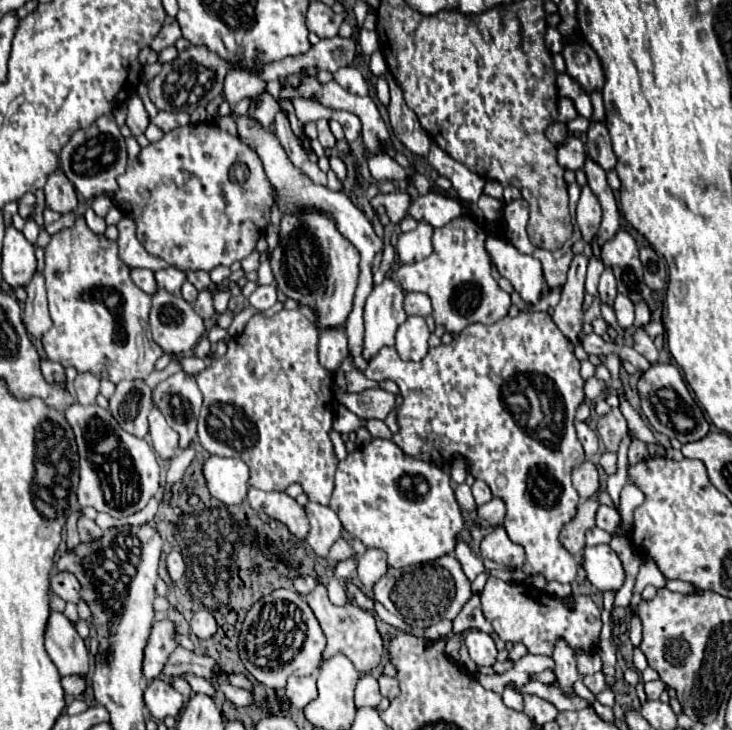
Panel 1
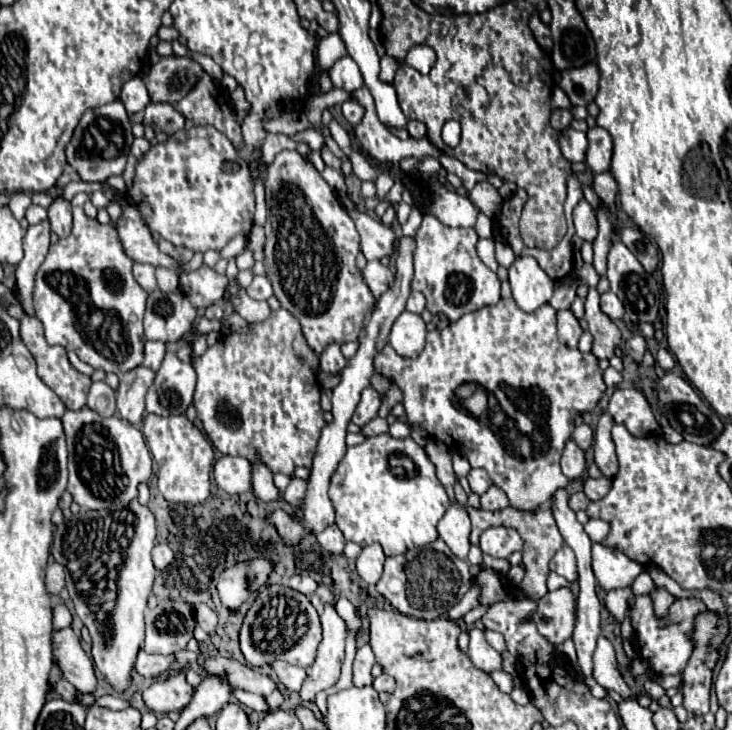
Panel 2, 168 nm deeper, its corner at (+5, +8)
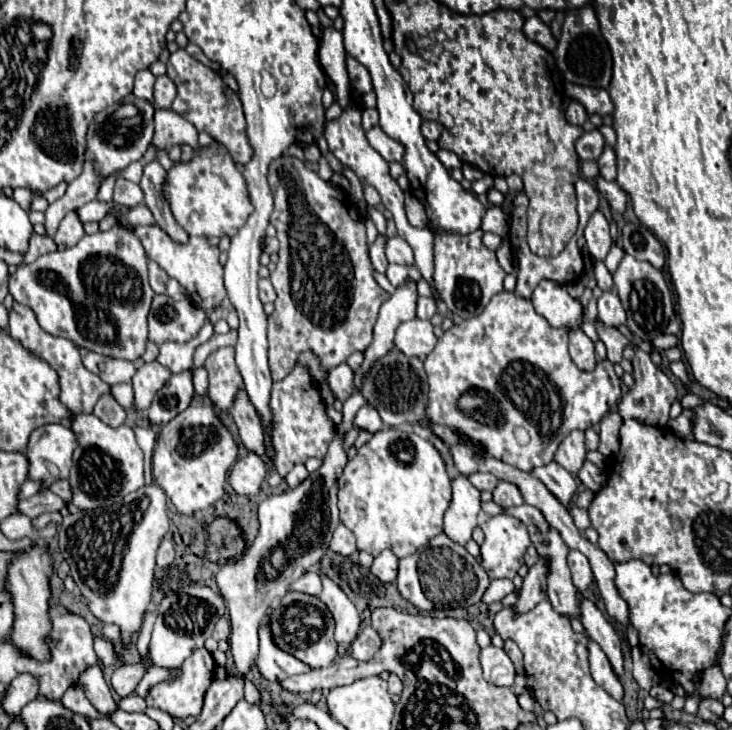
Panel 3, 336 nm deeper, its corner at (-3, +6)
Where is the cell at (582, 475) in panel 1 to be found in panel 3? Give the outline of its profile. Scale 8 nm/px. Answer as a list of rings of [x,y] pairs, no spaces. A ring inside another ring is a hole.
[[[573,430],[563,444],[559,446],[557,454],[555,454],[555,462],[561,464],[567,472],[571,472],[573,476],[581,470],[581,464],[585,462],[585,434],[581,430]]]

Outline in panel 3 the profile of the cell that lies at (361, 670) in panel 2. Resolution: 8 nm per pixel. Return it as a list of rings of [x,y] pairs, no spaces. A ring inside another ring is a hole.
[[[367,626],[367,628],[363,628],[363,630],[359,632],[359,636],[355,638],[353,648],[351,648],[351,656],[353,656],[355,660],[367,662],[367,660],[373,658],[373,654],[379,650],[379,646],[381,646],[381,638],[377,636],[377,632],[375,632],[371,626]]]

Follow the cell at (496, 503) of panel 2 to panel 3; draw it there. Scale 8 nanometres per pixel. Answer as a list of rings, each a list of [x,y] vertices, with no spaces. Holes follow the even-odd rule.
[[[499,482],[497,488],[493,490],[493,502],[499,504],[501,508],[509,510],[513,506],[521,506],[523,498],[521,498],[521,492],[517,486],[513,486],[509,482]]]

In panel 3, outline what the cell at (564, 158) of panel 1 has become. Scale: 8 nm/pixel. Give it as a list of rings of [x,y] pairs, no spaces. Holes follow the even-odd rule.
[[[591,130],[591,132],[585,132],[577,142],[575,142],[575,150],[577,150],[577,156],[581,162],[585,160],[597,160],[603,152],[603,146],[605,146],[605,140],[601,136],[599,130]]]

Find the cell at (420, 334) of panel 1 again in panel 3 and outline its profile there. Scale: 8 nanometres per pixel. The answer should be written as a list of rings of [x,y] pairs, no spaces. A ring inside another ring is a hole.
[[[421,318],[403,322],[395,334],[395,346],[405,356],[415,356],[419,360],[425,360],[429,356],[429,352],[435,348],[435,342],[437,338],[433,334],[433,324]]]

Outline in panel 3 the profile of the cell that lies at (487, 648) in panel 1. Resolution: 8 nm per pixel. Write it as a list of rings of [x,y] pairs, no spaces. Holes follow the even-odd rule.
[[[489,644],[487,648],[481,650],[479,660],[481,660],[487,682],[491,682],[495,686],[511,686],[513,684],[515,666],[503,648]]]

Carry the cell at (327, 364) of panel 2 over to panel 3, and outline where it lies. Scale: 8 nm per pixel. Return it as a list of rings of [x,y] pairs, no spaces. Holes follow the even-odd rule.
[[[339,364],[337,368],[329,370],[329,386],[337,394],[337,398],[343,402],[353,392],[353,370],[349,364]]]

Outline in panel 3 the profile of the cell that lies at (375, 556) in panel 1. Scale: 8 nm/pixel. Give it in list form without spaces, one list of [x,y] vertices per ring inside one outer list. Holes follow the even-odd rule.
[[[391,550],[381,552],[371,564],[371,574],[377,576],[381,582],[395,582],[395,578],[397,578],[397,556]]]

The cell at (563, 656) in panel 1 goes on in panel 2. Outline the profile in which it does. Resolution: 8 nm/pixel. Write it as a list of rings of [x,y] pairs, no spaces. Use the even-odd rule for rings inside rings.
[[[557,588],[547,592],[539,600],[539,608],[535,614],[537,630],[549,638],[549,642],[561,646],[573,634],[575,626],[575,610],[577,602],[571,588]]]

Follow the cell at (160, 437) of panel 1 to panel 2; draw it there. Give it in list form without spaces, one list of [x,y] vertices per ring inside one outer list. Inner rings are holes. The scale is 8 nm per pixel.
[[[147,414],[143,420],[143,436],[147,442],[147,448],[153,456],[153,460],[157,462],[159,470],[157,470],[157,488],[163,494],[163,498],[167,502],[177,502],[177,504],[199,504],[203,500],[209,498],[209,474],[215,462],[215,452],[211,442],[207,440],[207,436],[203,434],[201,428],[197,428],[185,414],[177,414],[177,416],[155,416],[155,414]]]

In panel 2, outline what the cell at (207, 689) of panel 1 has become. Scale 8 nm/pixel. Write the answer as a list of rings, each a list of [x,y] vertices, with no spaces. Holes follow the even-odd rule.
[[[235,690],[235,698],[237,698],[243,706],[247,706],[247,708],[251,708],[251,710],[255,710],[255,712],[267,712],[267,710],[269,710],[269,704],[267,704],[265,698],[259,696],[259,694],[251,694],[251,692],[245,692],[245,690]]]

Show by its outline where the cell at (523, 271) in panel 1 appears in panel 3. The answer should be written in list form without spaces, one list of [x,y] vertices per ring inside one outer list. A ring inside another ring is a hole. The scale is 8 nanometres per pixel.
[[[541,280],[531,296],[533,308],[537,314],[545,316],[551,326],[565,326],[565,328],[579,328],[583,320],[583,308],[579,300],[567,294],[563,284],[553,280]]]

